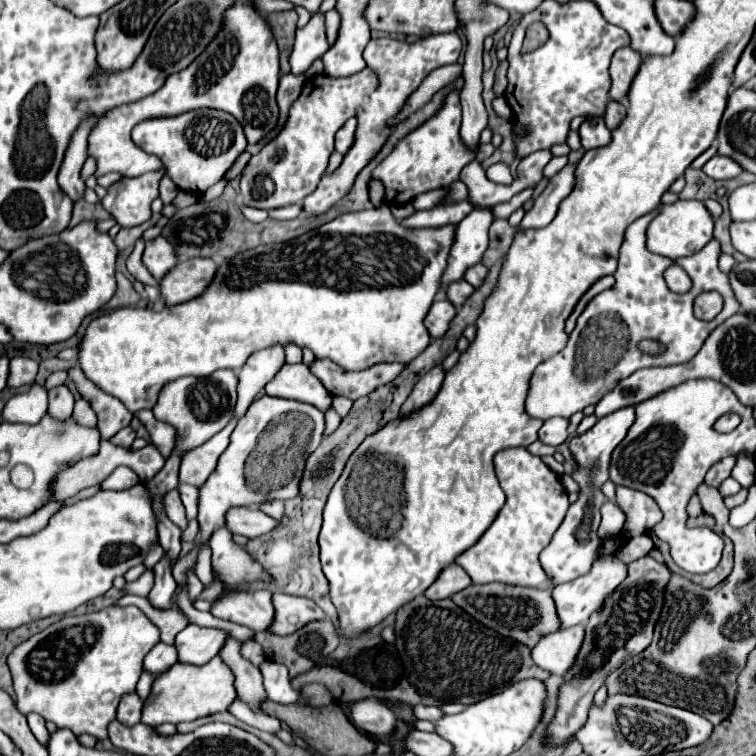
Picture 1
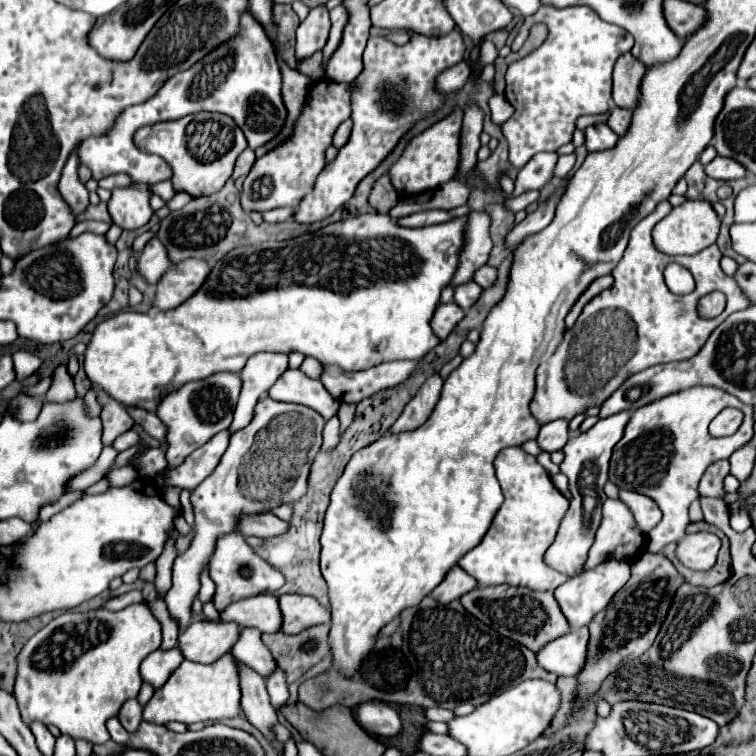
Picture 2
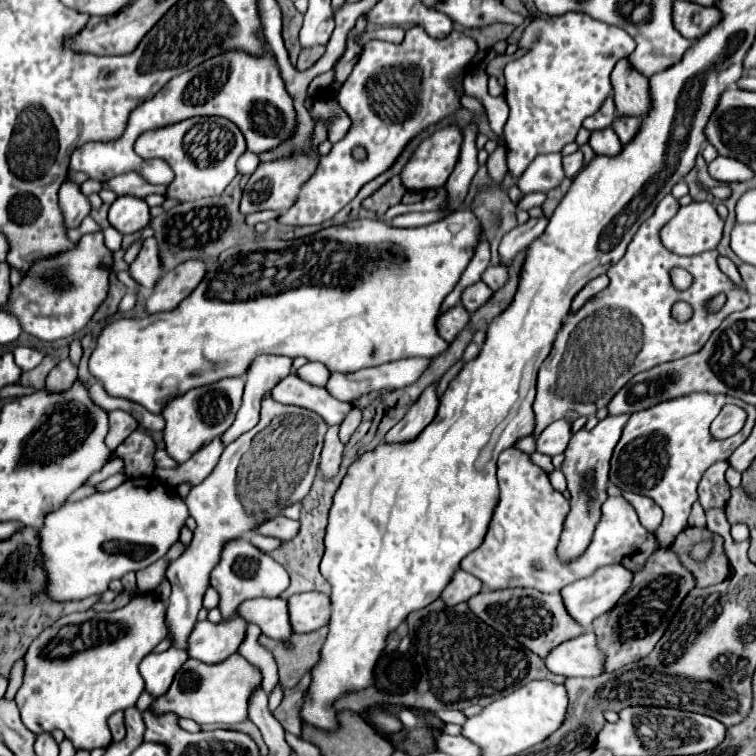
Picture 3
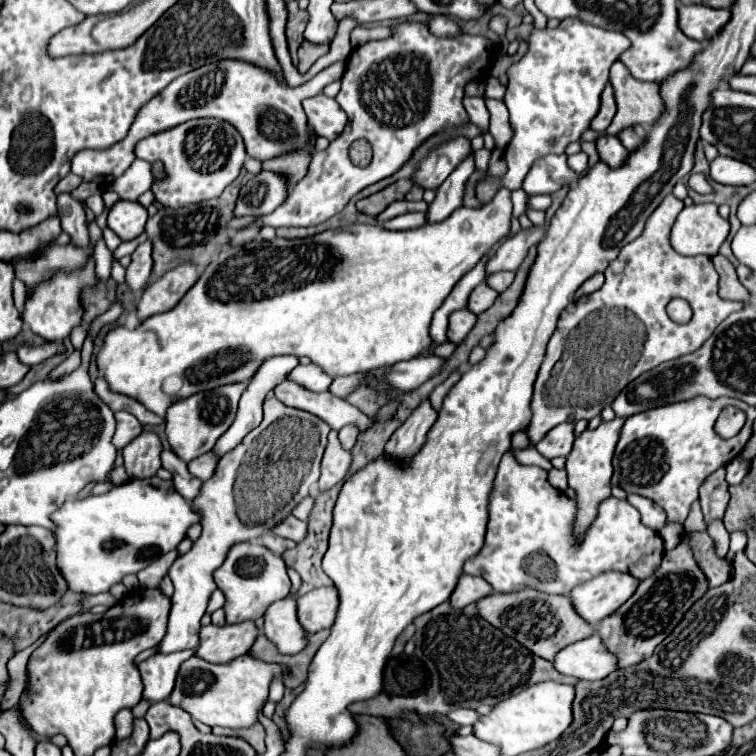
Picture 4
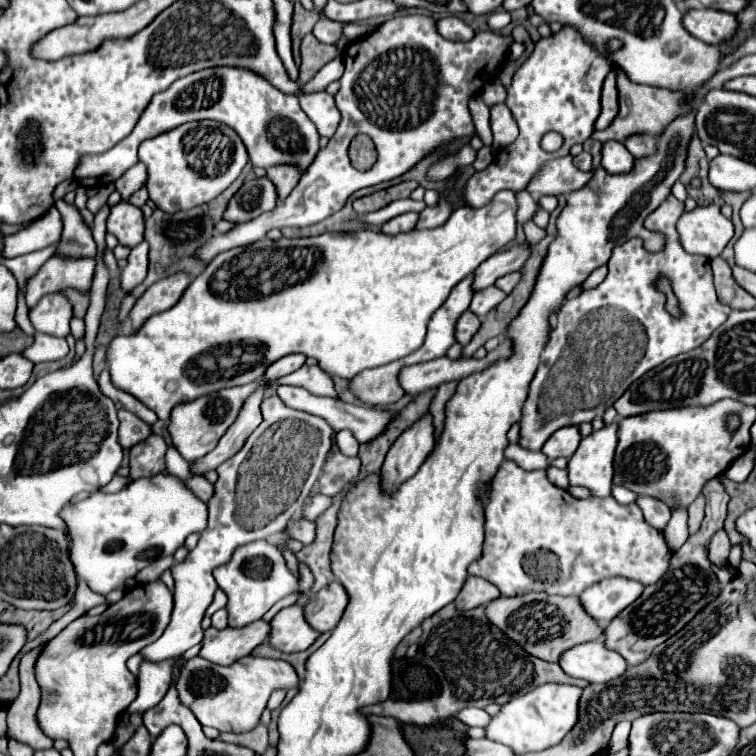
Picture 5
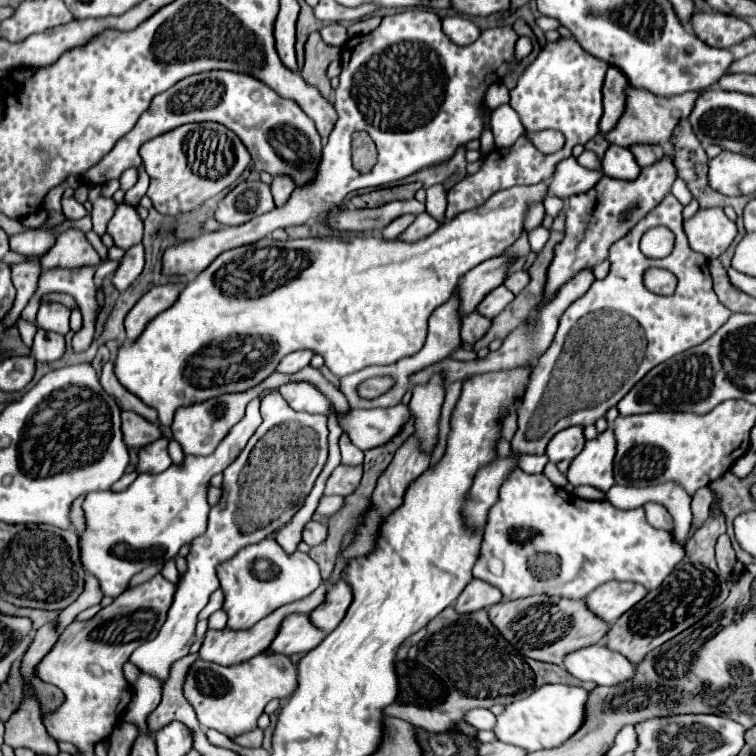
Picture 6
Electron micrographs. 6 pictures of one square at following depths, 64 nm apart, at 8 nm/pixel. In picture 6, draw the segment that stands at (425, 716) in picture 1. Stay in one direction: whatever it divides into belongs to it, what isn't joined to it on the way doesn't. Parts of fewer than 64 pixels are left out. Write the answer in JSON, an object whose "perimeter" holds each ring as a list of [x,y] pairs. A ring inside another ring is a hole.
{"perimeter":[[[474,708],[466,714],[466,722],[478,730],[492,730],[496,726],[496,716],[488,708]]]}

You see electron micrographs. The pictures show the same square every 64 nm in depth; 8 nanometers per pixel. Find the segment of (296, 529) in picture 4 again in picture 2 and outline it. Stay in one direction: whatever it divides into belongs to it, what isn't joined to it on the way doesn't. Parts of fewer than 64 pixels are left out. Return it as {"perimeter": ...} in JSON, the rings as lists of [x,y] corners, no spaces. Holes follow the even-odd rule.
{"perimeter":[[[256,514],[256,516],[244,516],[240,518],[240,532],[246,536],[258,536],[258,538],[272,538],[288,532],[288,522],[280,520],[278,516],[268,514]]]}

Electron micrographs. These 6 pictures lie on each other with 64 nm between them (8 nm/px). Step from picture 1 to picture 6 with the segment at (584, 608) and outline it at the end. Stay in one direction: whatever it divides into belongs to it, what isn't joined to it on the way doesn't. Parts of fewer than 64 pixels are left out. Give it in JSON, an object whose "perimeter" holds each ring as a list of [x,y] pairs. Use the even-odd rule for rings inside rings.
{"perimeter":[[[606,582],[586,596],[586,606],[598,618],[614,624],[626,610],[630,610],[638,600],[642,600],[646,588],[634,582]]]}

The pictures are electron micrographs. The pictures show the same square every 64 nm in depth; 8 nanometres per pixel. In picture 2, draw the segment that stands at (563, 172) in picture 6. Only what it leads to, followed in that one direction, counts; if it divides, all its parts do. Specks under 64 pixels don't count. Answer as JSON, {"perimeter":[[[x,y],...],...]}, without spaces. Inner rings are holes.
{"perimeter":[[[540,152],[536,154],[520,172],[516,178],[516,188],[514,188],[514,196],[520,196],[528,190],[540,190],[544,188],[554,176],[554,168],[556,168],[556,160],[558,154],[554,152]]]}

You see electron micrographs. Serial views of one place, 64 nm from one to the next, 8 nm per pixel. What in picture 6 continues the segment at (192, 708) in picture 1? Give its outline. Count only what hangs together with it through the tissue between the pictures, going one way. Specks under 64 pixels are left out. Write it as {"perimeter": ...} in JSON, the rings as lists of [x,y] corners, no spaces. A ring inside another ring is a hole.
{"perimeter":[[[260,654],[252,660],[236,666],[220,666],[206,660],[196,660],[186,676],[184,694],[194,706],[200,726],[214,728],[228,738],[236,738],[256,728],[256,720],[264,712],[264,706],[278,698],[286,700],[296,690],[296,668],[284,654]]]}

